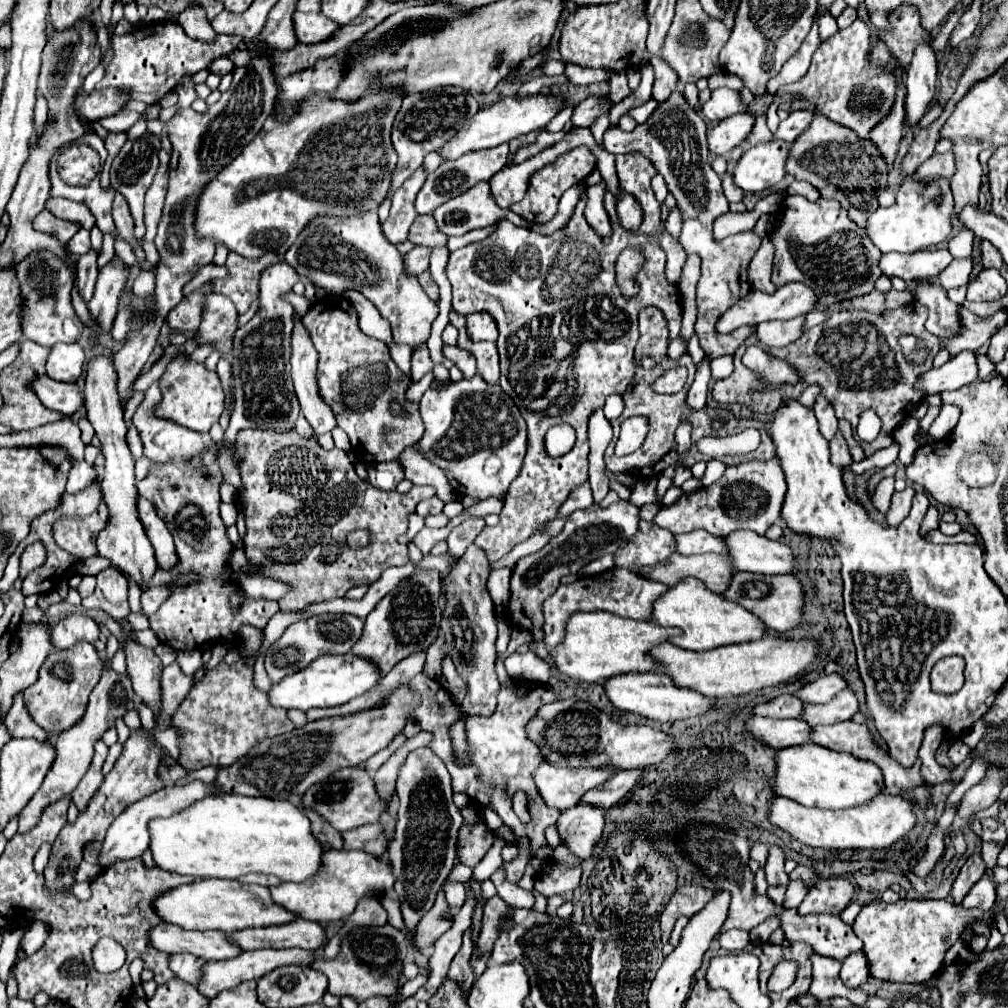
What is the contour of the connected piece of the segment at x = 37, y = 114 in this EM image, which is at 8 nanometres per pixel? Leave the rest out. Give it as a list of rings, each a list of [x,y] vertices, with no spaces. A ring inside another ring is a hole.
[[[40,92],[36,96],[38,96],[38,102],[36,102],[36,110],[34,110],[34,122],[36,122],[36,128],[38,128],[48,118],[48,104],[46,104],[46,100]]]

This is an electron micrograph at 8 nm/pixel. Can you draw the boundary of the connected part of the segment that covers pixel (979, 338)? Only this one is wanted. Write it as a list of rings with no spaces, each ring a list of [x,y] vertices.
[[[962,306],[958,318],[960,318],[960,332],[944,342],[944,346],[952,354],[958,354],[962,350],[978,350],[982,344],[986,344],[1006,324],[1006,310],[998,310],[994,316],[982,322]]]

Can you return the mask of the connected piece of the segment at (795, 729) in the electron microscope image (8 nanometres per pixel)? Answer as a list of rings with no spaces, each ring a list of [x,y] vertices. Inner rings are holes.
[[[754,716],[748,720],[748,730],[762,738],[768,746],[774,746],[778,750],[788,746],[800,746],[804,742],[810,742],[812,726],[808,722],[798,720],[772,720],[764,716]]]

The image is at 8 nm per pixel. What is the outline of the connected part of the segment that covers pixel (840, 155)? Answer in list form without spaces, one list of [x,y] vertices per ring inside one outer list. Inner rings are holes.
[[[818,114],[808,130],[794,140],[786,172],[796,180],[810,182],[820,190],[822,198],[840,202],[848,210],[850,220],[860,228],[866,228],[866,220],[878,210],[880,192],[888,188],[888,164],[878,146],[870,138],[860,138],[854,130],[836,124],[822,114]]]

